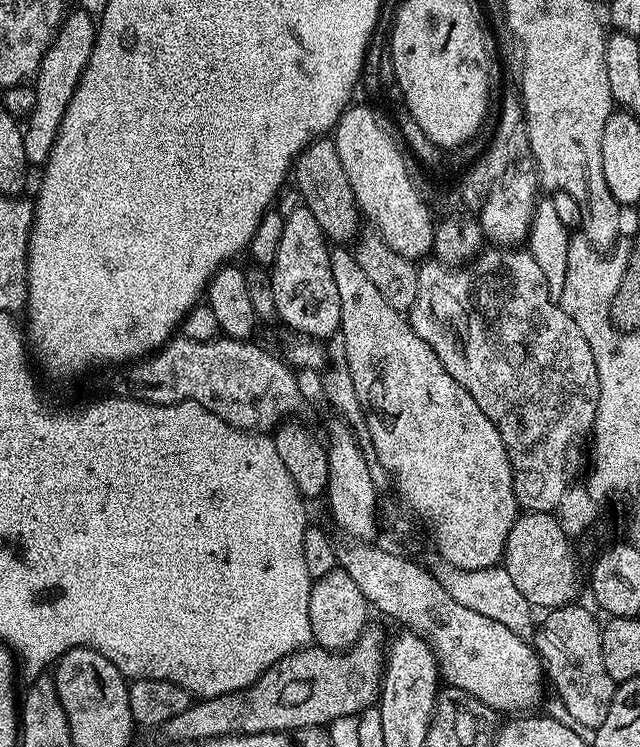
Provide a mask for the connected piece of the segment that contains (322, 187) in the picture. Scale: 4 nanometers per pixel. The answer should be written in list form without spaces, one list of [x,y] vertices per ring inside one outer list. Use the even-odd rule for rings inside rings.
[[[316,137],[299,153],[293,163],[292,180],[296,182],[304,207],[314,215],[329,241],[338,246],[351,243],[359,233],[360,211],[331,137]]]

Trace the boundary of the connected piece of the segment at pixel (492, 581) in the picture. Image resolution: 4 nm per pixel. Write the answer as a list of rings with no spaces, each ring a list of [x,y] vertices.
[[[437,559],[435,563],[436,565],[431,565],[430,571],[438,583],[444,587],[446,594],[450,594],[450,598],[454,598],[454,602],[462,602],[462,606],[466,606],[470,610],[478,610],[478,614],[486,614],[486,618],[494,618],[494,622],[502,622],[502,626],[506,626],[506,630],[519,636],[527,637],[533,631],[534,609],[526,598],[522,598],[518,586],[514,586],[510,574],[506,574],[506,570],[502,566],[486,570],[462,570],[442,559]]]

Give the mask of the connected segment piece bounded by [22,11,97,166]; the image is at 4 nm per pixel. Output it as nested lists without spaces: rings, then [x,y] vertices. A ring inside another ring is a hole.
[[[69,11],[64,17],[64,23],[56,29],[52,44],[44,51],[40,68],[34,77],[34,83],[36,83],[34,93],[37,97],[30,105],[32,113],[28,116],[28,125],[25,123],[22,128],[24,149],[29,165],[43,166],[48,162],[48,155],[54,146],[54,138],[66,114],[66,106],[88,65],[88,59],[96,41],[96,30],[94,16],[90,13]]]

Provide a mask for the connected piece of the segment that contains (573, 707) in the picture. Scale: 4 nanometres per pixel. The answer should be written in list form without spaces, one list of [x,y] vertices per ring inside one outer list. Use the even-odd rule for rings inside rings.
[[[573,602],[565,608],[553,608],[547,613],[544,621],[539,621],[535,629],[534,647],[536,655],[540,657],[547,679],[552,680],[556,687],[559,703],[564,705],[566,710],[570,710],[572,724],[581,729],[589,728],[595,730],[602,726],[602,721],[606,719],[606,713],[610,710],[610,702],[616,693],[617,681],[606,674],[606,662],[602,662],[602,638],[600,637],[601,621],[596,621],[584,608],[579,608],[579,603]]]

